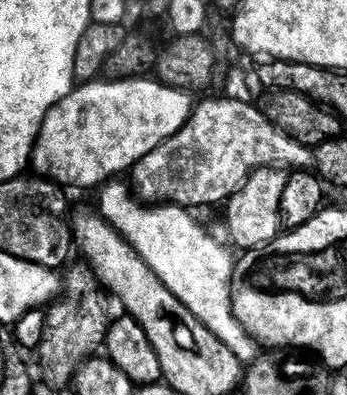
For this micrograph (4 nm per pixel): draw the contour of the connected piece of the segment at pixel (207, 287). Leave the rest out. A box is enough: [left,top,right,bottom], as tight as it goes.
[100,181,254,353]

